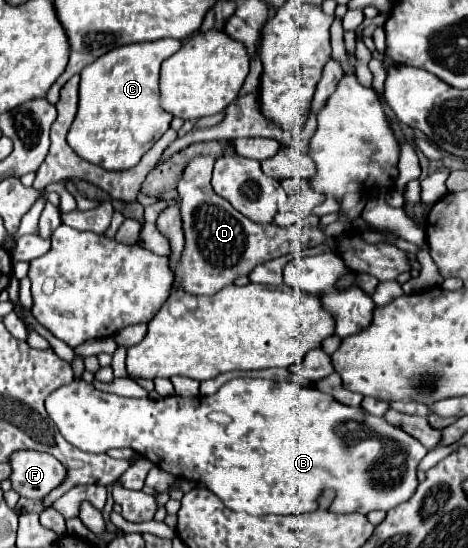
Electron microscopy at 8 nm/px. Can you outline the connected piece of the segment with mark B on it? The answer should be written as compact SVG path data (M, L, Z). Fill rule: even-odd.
M233 378L231 382L223 384L219 388L219 392L215 392L213 396L193 396L193 398L167 396L167 398L159 398L159 400L123 398L123 396L117 396L117 394L101 392L101 390L93 388L91 384L87 384L85 380L73 380L71 384L61 386L59 390L55 390L47 396L45 410L47 410L49 418L55 422L55 426L59 428L61 436L67 442L71 442L73 446L77 446L79 450L99 454L99 452L107 452L109 448L125 448L127 446L127 448L135 450L137 454L141 454L143 458L151 460L161 470L165 470L165 472L175 470L175 472L169 472L169 474L173 474L177 478L183 478L183 480L203 484L207 490L217 494L227 508L231 508L235 512L243 510L243 512L253 514L253 516L261 516L261 514L287 516L287 514L305 514L305 512L317 510L317 498L319 498L323 488L333 488L337 492L333 504L331 504L331 512L337 512L337 514L349 514L349 512L367 514L371 510L391 510L391 508L399 506L401 502L405 502L413 496L413 492L419 484L417 482L417 464L427 454L427 448L419 440L411 438L407 432L399 430L397 426L391 426L385 418L367 414L363 408L345 406L345 404L337 402L335 398L331 398L329 394L319 392L313 386L297 386L293 382L273 382L273 380L261 380L261 378Z

